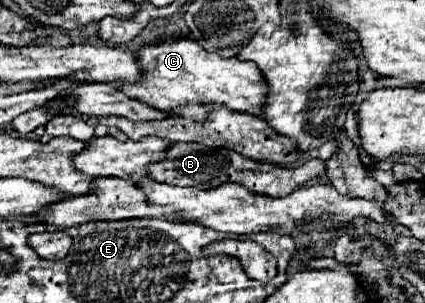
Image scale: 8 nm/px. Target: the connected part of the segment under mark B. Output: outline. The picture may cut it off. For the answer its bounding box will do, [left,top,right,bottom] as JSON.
[147,143,325,197]

